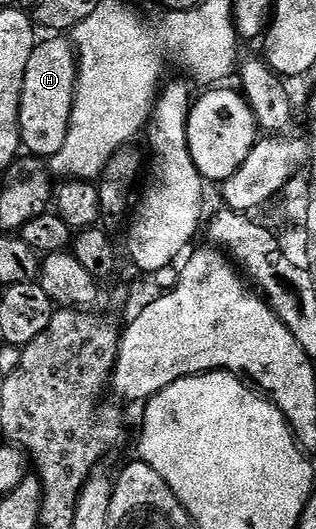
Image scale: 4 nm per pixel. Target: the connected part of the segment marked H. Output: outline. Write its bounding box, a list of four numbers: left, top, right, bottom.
[19,38,77,158]

